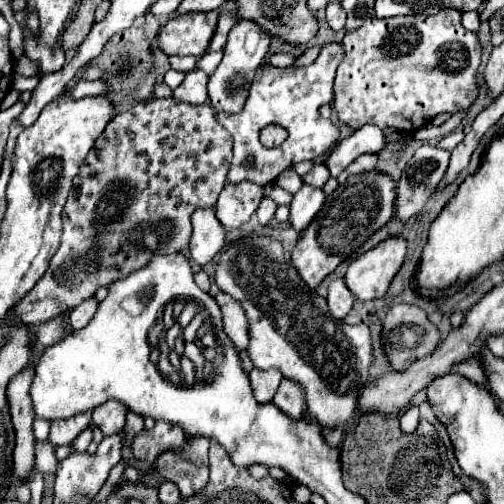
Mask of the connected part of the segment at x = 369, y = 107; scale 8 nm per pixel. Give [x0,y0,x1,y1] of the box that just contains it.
[333,9,481,133]

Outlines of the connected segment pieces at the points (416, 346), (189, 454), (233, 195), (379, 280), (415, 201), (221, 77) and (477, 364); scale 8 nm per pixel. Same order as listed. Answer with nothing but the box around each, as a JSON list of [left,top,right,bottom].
[[383,305,439,371],[155,439,207,497],[215,181,265,231],[345,235,407,301],[397,145,449,219],[209,19,271,115],[455,357,487,385]]

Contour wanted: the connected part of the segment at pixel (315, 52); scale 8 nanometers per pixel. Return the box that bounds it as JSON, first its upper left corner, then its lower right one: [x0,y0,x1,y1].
[293,46,323,67]

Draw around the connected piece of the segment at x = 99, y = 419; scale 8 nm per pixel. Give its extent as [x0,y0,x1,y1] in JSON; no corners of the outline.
[93,401,127,437]

